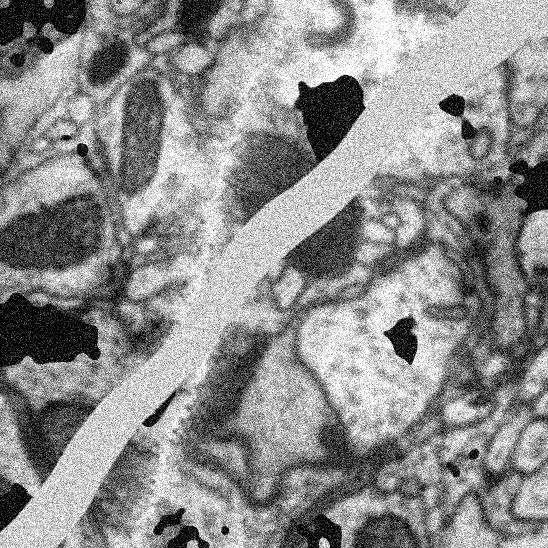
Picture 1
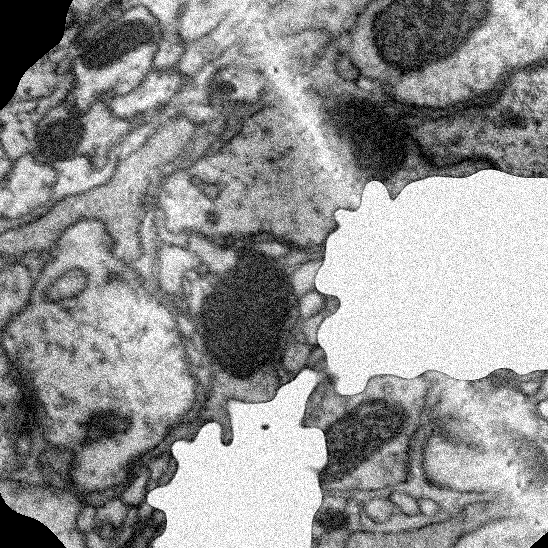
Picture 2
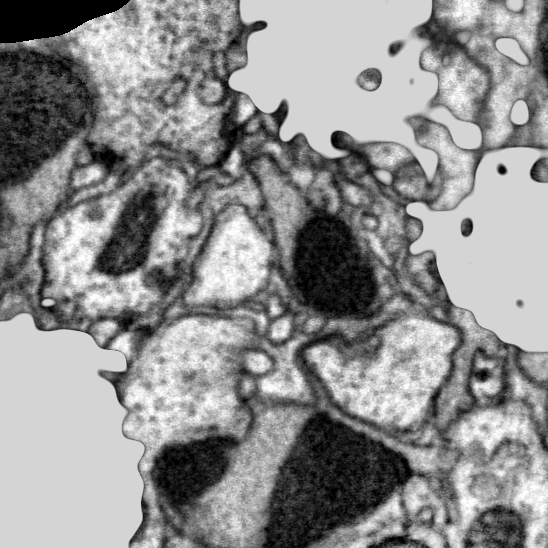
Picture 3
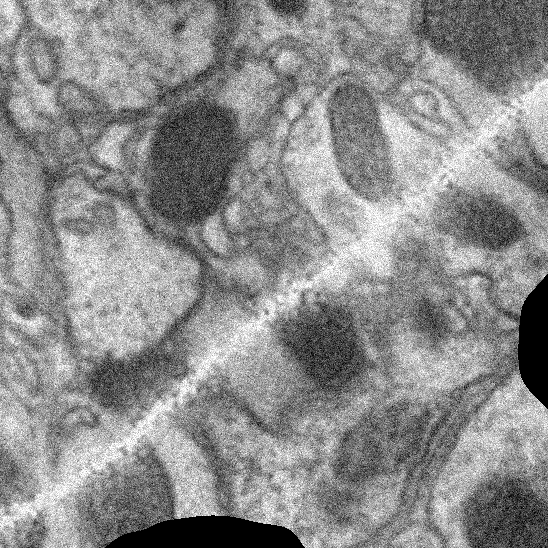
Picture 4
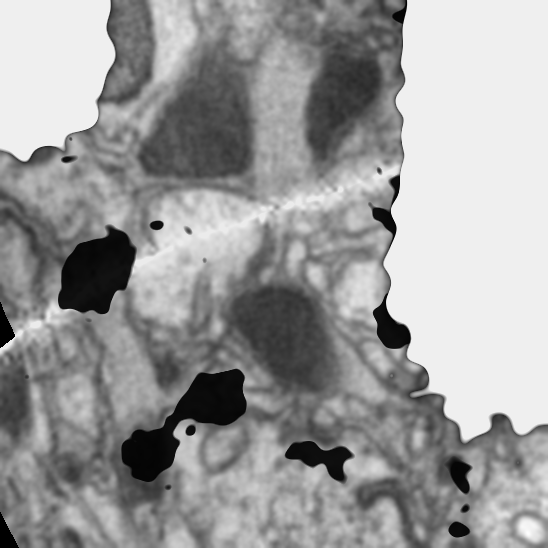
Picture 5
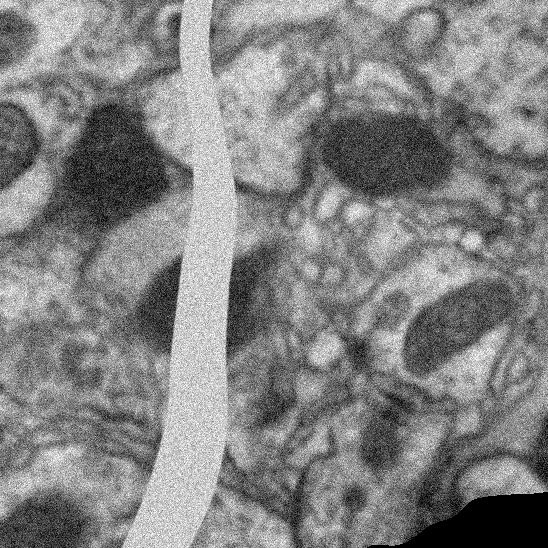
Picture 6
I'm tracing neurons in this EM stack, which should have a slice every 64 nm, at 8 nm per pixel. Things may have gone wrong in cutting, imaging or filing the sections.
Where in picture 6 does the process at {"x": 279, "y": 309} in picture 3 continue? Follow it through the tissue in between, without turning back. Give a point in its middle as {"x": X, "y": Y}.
{"x": 357, "y": 216}

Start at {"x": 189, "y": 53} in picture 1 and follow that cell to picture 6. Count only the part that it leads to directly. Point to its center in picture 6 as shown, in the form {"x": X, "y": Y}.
{"x": 511, "y": 222}

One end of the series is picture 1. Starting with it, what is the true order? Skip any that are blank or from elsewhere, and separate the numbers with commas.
1, 2, 4, 6, 5, 3

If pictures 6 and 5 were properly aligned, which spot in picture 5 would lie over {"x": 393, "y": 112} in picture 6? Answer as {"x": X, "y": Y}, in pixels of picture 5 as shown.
{"x": 269, "y": 377}

